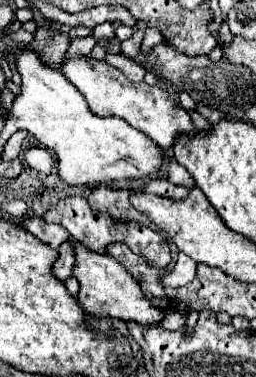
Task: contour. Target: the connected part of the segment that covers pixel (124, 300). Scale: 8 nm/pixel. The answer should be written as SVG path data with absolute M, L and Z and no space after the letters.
M71 241L71 247L75 251L73 275L77 277L77 281L81 285L77 301L83 305L83 309L89 315L113 317L113 319L121 319L121 321L137 321L143 325L157 325L163 319L163 311L151 307L149 299L141 293L139 283L127 273L127 269L117 259L89 251L87 247L79 245L77 241Z

